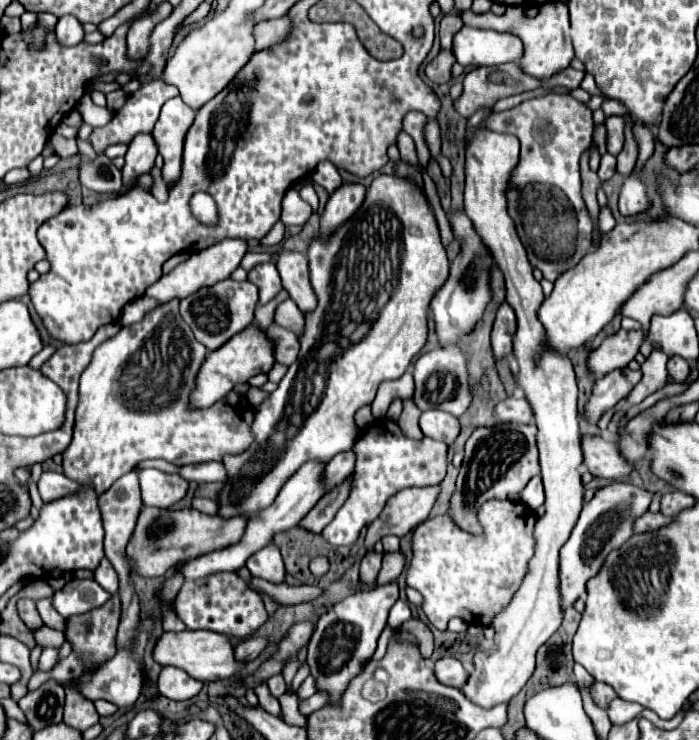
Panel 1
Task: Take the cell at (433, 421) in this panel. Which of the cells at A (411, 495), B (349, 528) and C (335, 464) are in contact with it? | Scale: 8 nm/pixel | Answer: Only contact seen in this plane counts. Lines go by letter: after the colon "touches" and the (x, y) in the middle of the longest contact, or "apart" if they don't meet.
A: apart
B: touches (436, 440)
C: apart

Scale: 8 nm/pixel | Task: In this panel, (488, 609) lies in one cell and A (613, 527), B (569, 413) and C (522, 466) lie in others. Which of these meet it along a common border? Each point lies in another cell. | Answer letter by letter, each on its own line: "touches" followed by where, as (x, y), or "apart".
A: apart
B: touches (523, 575)
C: touches (476, 517)

